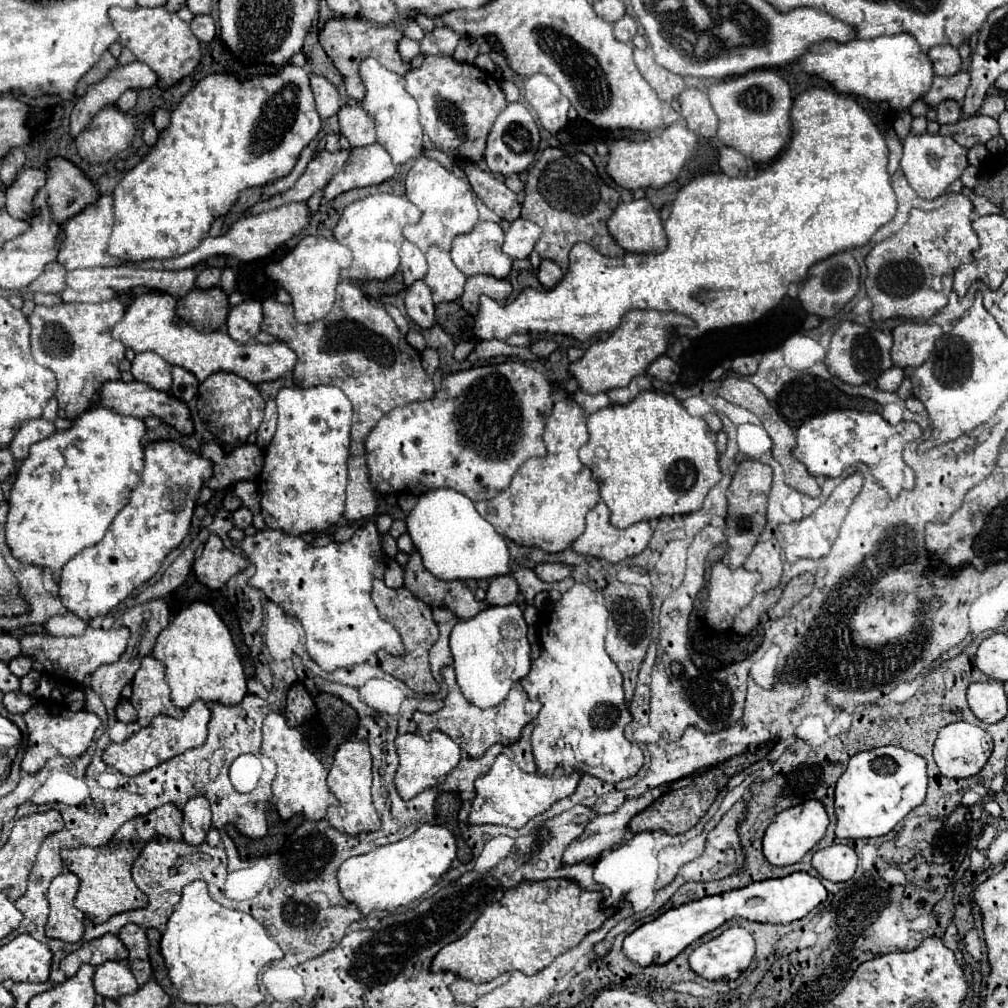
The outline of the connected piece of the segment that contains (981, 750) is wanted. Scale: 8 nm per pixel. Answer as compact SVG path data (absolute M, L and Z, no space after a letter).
M953 722L953 724L943 726L939 730L935 746L933 746L935 764L939 766L941 774L947 776L947 778L969 778L969 776L975 776L985 766L985 762L991 756L991 752L993 752L991 736L985 730L981 730L979 726L969 724L969 722Z

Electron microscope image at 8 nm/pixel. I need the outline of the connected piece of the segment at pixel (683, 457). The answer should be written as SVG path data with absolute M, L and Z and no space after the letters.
M655 390L639 392L637 398L625 406L615 404L589 414L587 426L591 438L587 446L581 448L581 462L593 472L593 478L599 482L601 500L611 510L609 522L617 528L627 528L641 520L697 512L701 510L709 488L713 488L721 480L715 432L703 418L691 416L671 394L661 394Z

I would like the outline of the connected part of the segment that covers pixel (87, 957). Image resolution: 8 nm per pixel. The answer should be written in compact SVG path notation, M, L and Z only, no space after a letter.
M105 934L101 938L95 938L93 942L83 944L75 954L71 954L69 958L73 958L73 966L81 966L81 964L91 964L91 966L99 966L107 960L127 960L129 952L127 948L121 944L121 940L115 934Z

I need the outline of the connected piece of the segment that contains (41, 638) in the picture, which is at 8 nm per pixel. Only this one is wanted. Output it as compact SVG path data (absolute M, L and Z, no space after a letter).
M87 626L81 636L51 636L51 634L27 634L21 638L21 654L33 658L33 668L41 674L61 674L69 680L83 684L85 676L93 674L97 666L113 664L125 652L129 640L129 628L91 628Z

